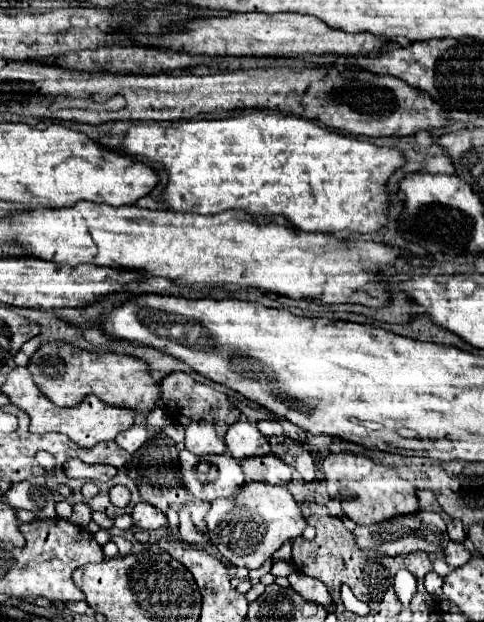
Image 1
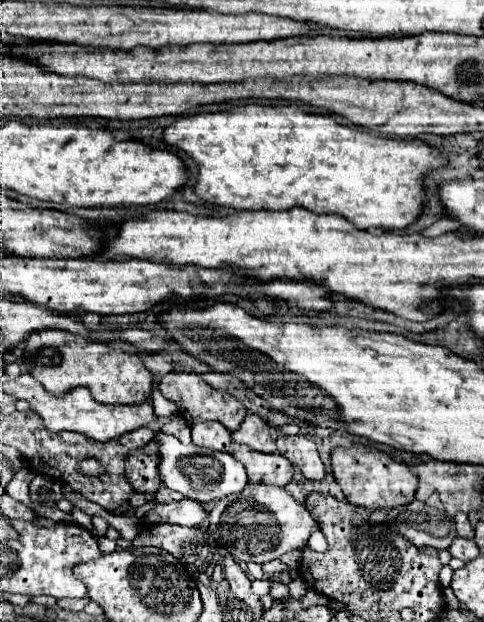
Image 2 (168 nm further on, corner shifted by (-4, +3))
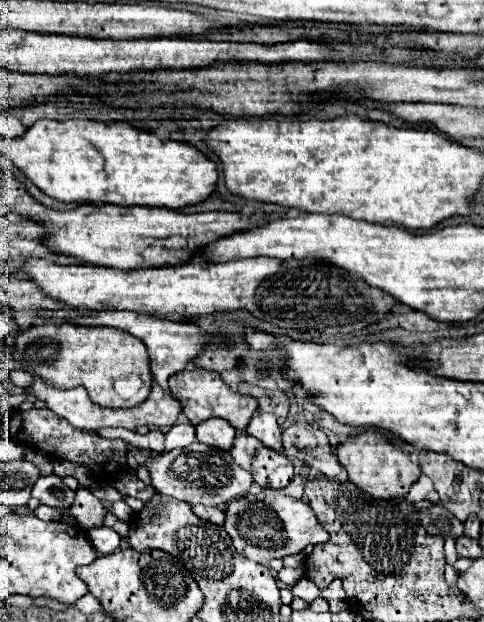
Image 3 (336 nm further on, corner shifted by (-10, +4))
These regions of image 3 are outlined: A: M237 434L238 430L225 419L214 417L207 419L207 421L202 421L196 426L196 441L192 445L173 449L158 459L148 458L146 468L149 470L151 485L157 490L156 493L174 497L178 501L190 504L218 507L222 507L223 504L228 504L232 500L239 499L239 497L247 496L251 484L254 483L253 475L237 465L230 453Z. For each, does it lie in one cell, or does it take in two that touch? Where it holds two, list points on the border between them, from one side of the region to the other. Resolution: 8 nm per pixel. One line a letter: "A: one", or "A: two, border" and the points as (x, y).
A: two, border (196, 441), (210, 444), (229, 452)

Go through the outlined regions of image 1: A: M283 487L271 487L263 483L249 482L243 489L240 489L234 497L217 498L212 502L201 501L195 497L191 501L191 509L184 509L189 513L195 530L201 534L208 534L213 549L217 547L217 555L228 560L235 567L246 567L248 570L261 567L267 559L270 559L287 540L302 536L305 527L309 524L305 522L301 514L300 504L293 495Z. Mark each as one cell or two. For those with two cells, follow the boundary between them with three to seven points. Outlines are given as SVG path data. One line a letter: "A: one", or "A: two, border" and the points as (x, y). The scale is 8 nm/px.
A: two, border (210, 502), (205, 516), (205, 528), (208, 533)

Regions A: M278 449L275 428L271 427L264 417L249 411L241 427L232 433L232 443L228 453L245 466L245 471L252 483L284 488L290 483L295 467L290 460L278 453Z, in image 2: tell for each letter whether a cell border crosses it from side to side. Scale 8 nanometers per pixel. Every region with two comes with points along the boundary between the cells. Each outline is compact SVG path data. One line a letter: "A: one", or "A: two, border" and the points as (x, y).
A: two, border (232, 441), (246, 444), (258, 451), (277, 453)

